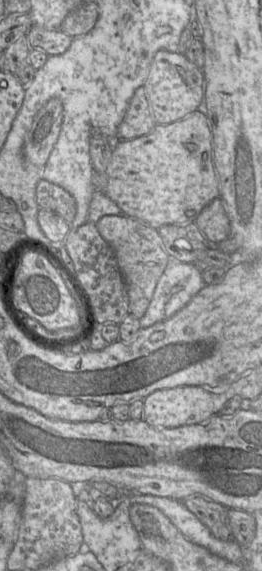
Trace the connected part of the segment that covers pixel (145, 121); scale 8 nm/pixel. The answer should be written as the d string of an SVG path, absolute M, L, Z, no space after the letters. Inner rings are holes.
M143 86L136 89L127 112L118 126L118 140L130 140L147 135L156 126Z

